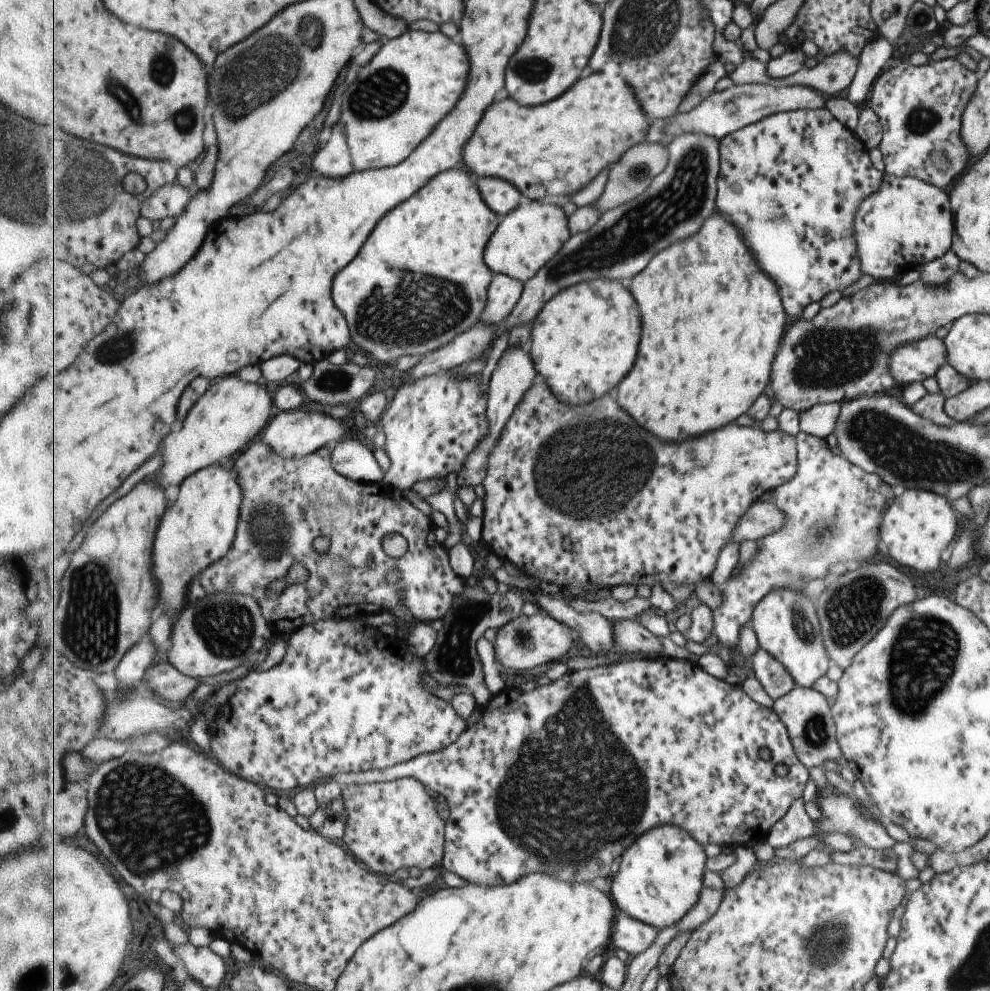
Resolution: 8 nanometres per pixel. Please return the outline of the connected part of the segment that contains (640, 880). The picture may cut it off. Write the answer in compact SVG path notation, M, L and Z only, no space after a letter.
M659 825L638 837L623 854L619 872L609 882L609 892L620 909L664 929L682 921L698 904L704 889L705 864L704 846L687 829L679 825Z

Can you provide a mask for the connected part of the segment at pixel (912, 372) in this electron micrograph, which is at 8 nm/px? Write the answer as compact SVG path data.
M935 335L896 347L888 357L888 369L897 387L934 377L937 369L945 363L947 353L944 342Z

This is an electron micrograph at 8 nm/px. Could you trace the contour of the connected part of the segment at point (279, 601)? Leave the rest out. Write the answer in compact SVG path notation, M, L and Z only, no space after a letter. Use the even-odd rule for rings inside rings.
M262 438L261 440L257 440L256 442L248 445L245 451L242 451L240 455L236 456L235 472L238 475L238 482L241 483L245 500L242 502L241 520L239 522L234 545L225 557L207 569L207 572L203 574L203 578L200 578L200 584L207 595L214 595L225 591L235 591L236 593L246 594L256 598L262 608L262 613L266 616L268 622L274 628L275 634L288 635L291 637L293 633L301 630L301 628L315 624L319 621L326 621L330 618L357 619L360 616L366 617L379 613L387 613L389 611L393 612L396 610L396 606L401 606L401 604L404 604L410 610L415 621L421 623L431 623L433 620L443 620L447 616L447 613L451 612L455 598L461 597L465 592L465 579L462 575L459 575L452 566L450 561L450 551L447 550L443 544L435 541L437 540L437 538L435 538L435 536L437 536L437 534L435 534L435 529L437 527L434 526L431 518L423 515L422 510L415 508L411 502L408 502L407 498L403 496L403 493L399 489L393 488L393 486L388 485L385 482L360 483L356 480L340 475L335 470L332 463L332 447L325 446L303 458L288 459L282 457L279 453L276 453L272 449L272 446L268 445ZM323 534L325 534L325 537L333 540L333 546L331 546L329 554L327 551L325 554L319 553L315 550L315 548L313 548L313 542L315 542L319 536L323 536ZM387 534L400 534L406 539L408 548L402 557L392 558L391 556L387 556L387 554L385 554L385 550L383 550L383 546L381 546L381 538L383 538L383 536L387 536ZM336 556L340 556L347 563L347 572L343 573L345 574L345 577L343 587L341 589L330 587L333 586L333 584L326 582L324 576L325 566L330 563L330 559L331 562L333 562L333 559L335 559ZM295 562L299 562L299 564L302 564L302 566L306 568L309 576L308 579L304 583L297 583L287 586L275 600L267 598L267 594L265 594L265 592L267 592L269 584L271 584L271 582L275 582L275 580L283 580L283 578L287 578L287 574L289 574L289 570L295 566ZM393 569L397 569L401 573L401 578L396 583L390 583L388 581L388 574Z

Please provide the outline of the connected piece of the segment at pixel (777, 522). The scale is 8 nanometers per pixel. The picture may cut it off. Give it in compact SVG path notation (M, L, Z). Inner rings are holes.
M759 500L743 515L733 540L759 541L779 532L787 520L788 514L784 510L779 510L775 503L762 503Z

